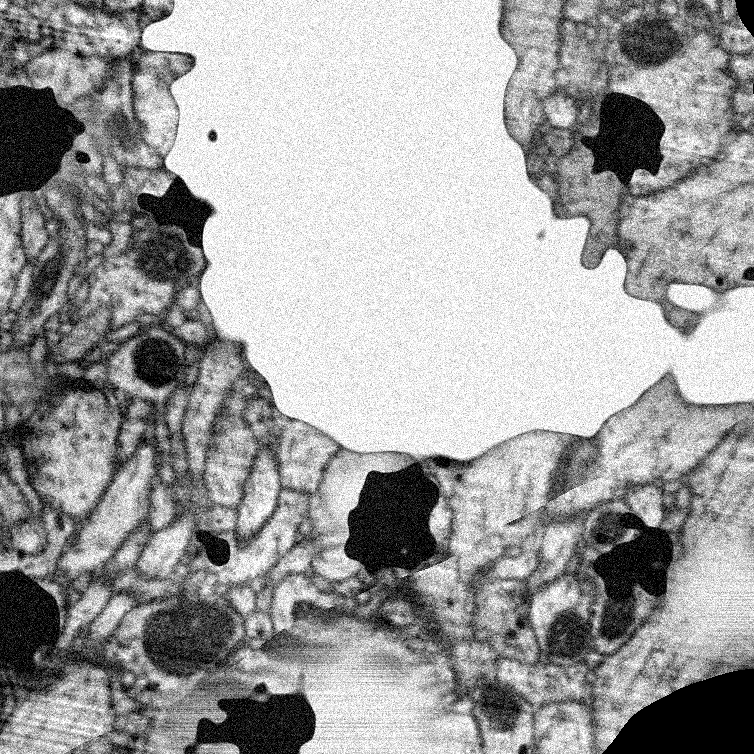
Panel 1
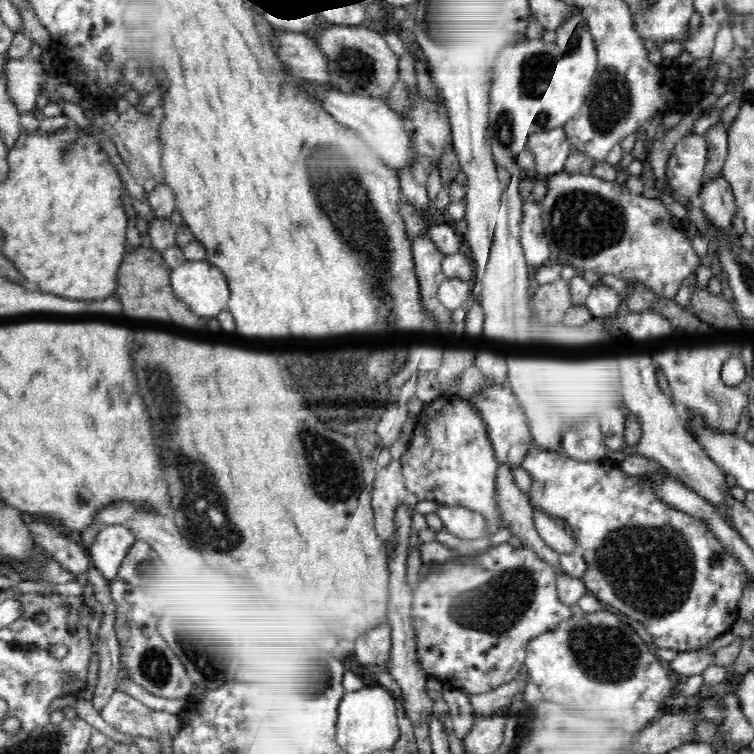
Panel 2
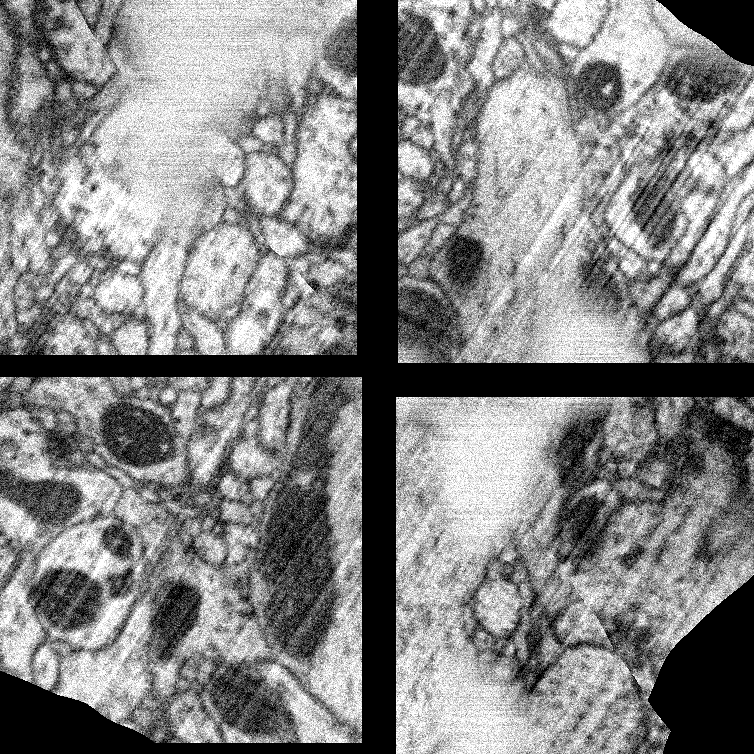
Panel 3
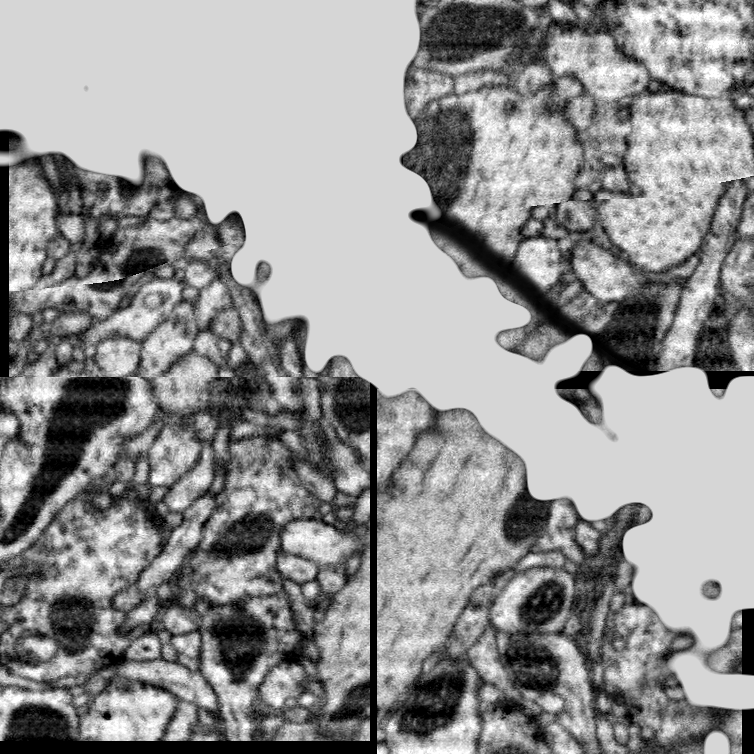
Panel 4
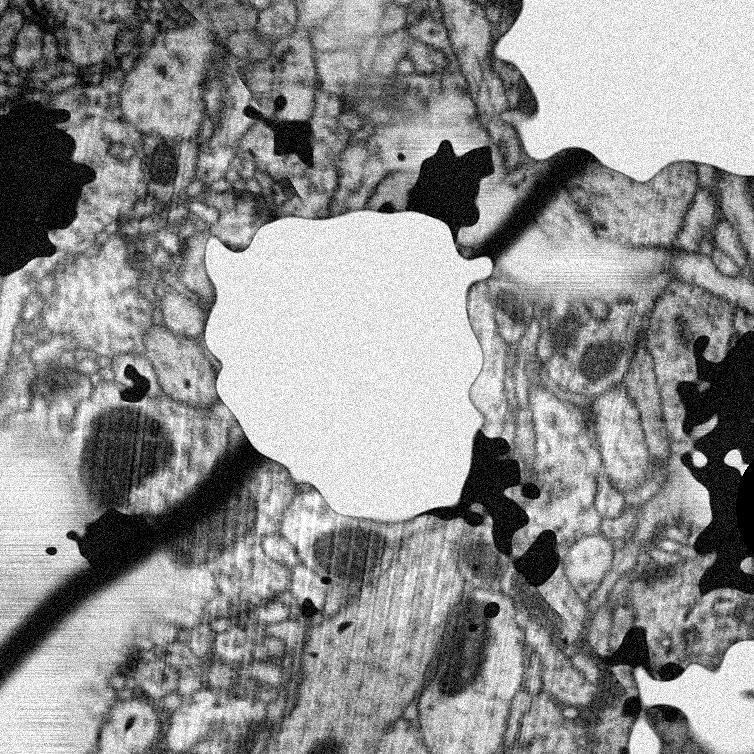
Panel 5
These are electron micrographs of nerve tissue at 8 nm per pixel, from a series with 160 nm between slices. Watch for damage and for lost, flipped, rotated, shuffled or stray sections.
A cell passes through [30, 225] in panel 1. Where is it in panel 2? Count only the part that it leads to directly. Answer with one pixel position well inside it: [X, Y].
[717, 198]

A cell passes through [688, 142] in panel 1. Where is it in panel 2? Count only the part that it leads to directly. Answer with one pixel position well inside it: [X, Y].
[62, 216]

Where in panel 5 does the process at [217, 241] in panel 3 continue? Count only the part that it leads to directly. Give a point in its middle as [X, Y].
[182, 370]

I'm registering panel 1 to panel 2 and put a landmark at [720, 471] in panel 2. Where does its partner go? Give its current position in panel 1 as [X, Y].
[97, 568]

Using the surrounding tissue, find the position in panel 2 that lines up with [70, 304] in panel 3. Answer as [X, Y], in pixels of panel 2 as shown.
[683, 307]

